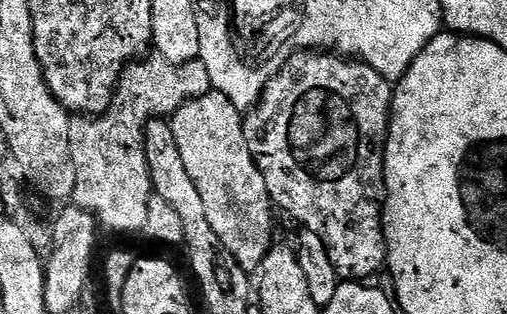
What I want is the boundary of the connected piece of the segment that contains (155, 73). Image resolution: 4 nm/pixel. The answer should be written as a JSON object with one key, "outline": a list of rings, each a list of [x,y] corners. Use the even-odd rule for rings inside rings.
{"outline":[[[149,55],[126,65],[107,111],[77,115],[69,122],[71,159],[75,159],[72,204],[93,214],[104,228],[106,225],[125,233],[144,230],[147,203],[155,195],[145,150],[147,123],[172,118],[190,99],[199,99],[212,89],[211,75],[207,75],[207,67],[199,59],[176,65]]]}

